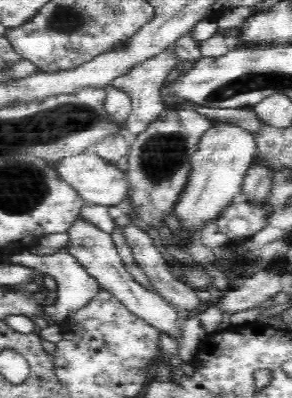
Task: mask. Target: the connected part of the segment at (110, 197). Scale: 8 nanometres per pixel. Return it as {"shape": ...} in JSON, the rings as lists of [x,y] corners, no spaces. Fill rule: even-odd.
{"shape":[[[89,146],[74,156],[64,157],[55,168],[62,181],[71,185],[88,205],[121,206],[130,191],[128,174],[125,174],[123,165],[112,164],[99,157],[94,146]]]}

